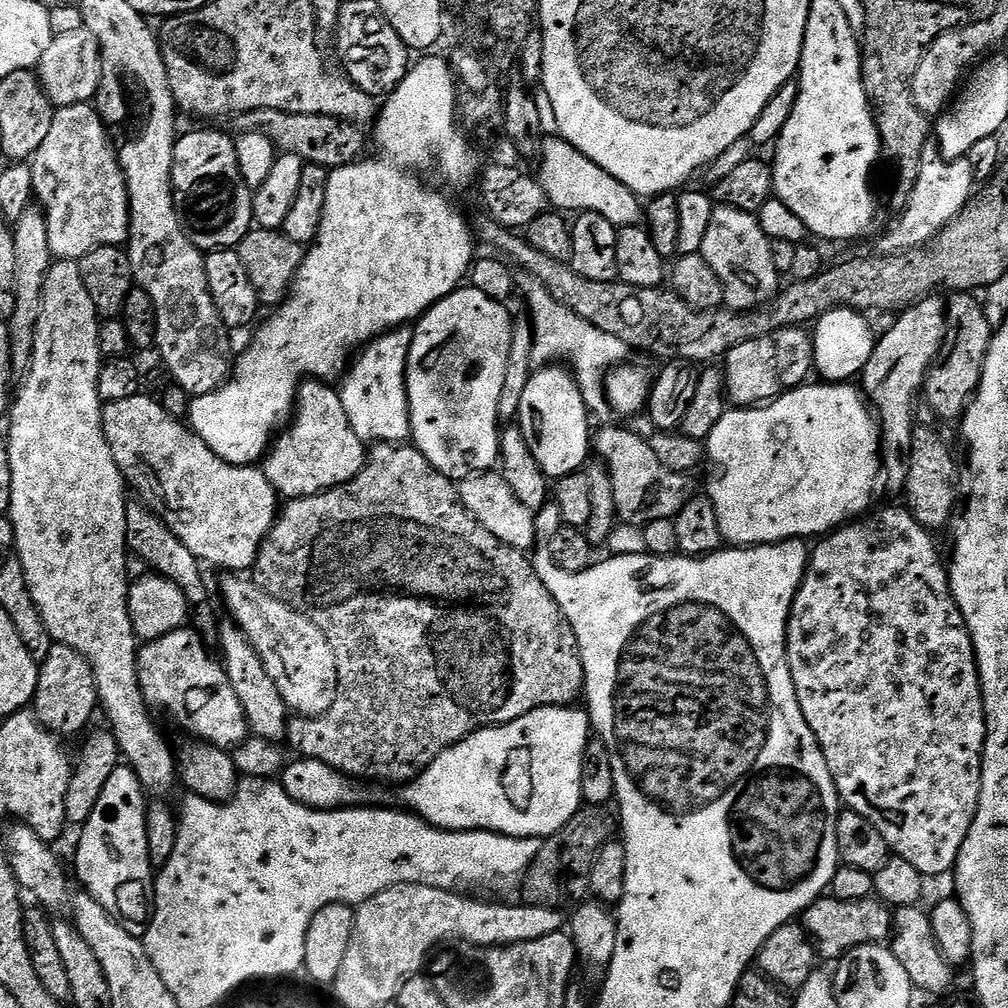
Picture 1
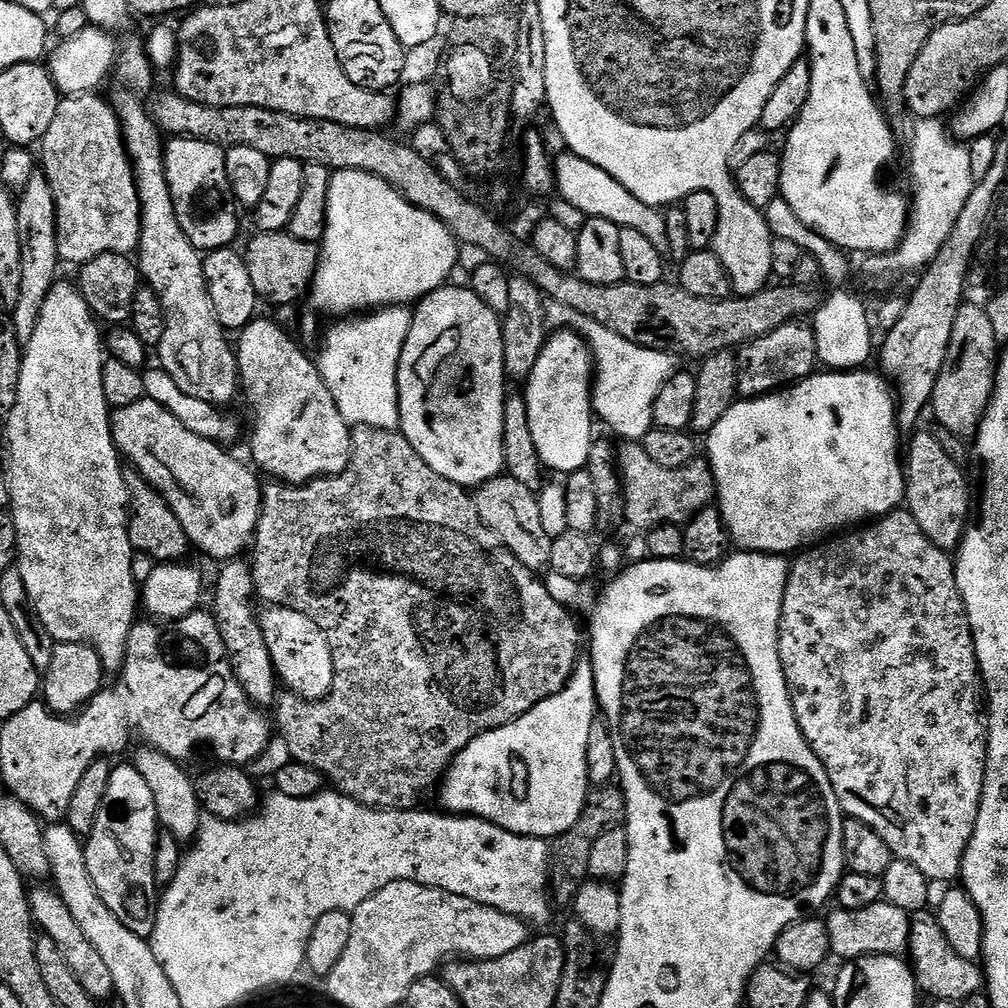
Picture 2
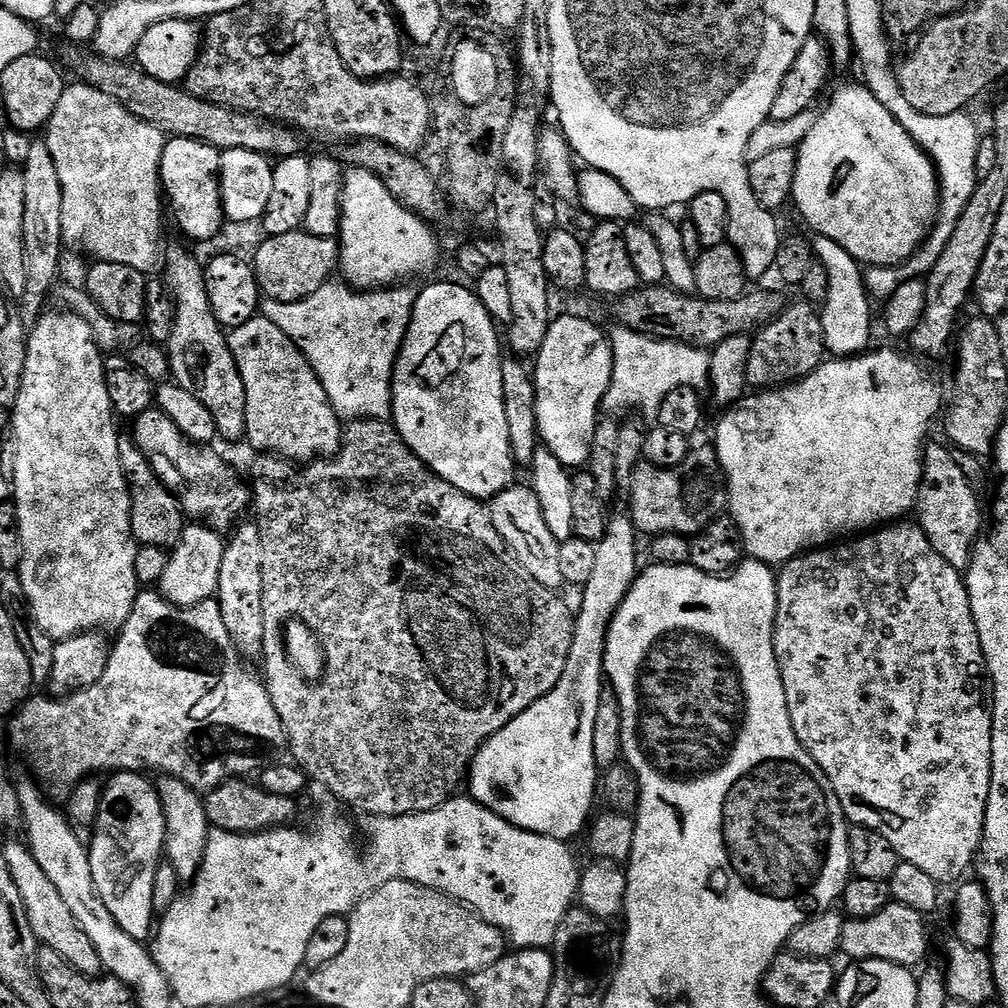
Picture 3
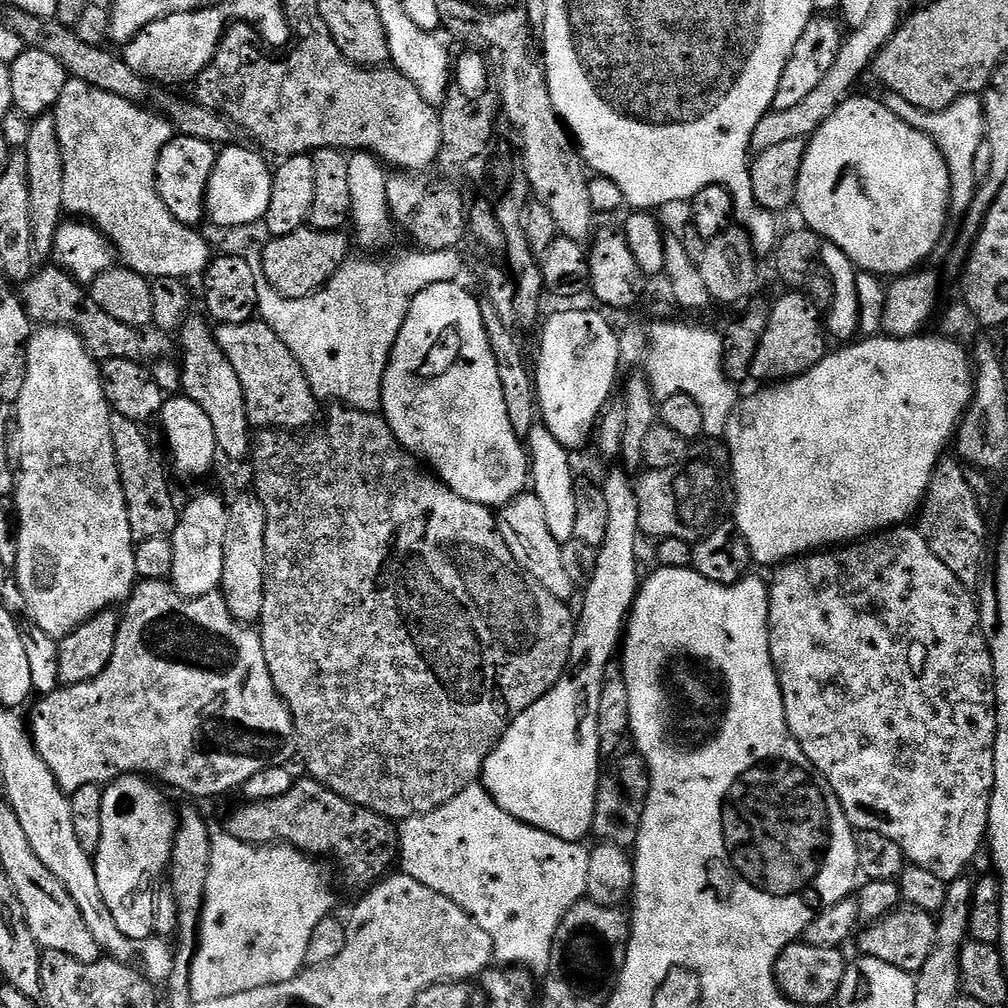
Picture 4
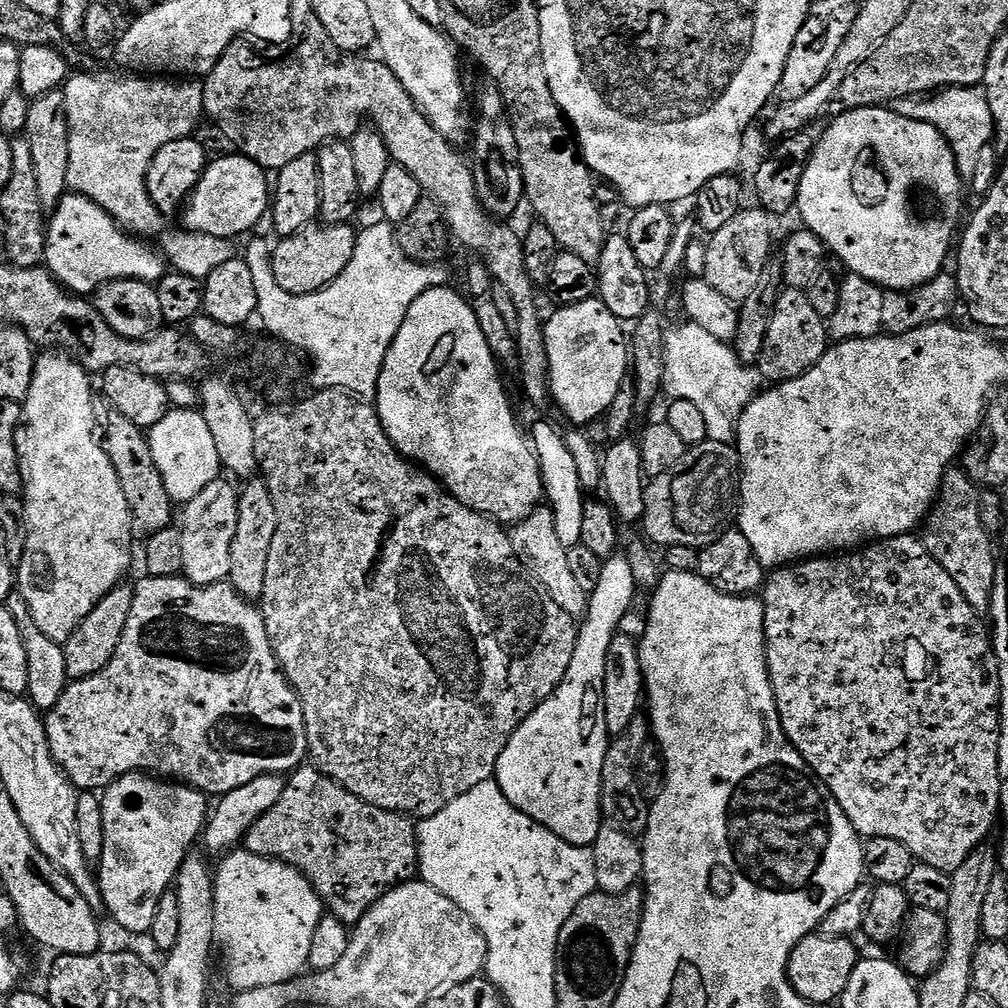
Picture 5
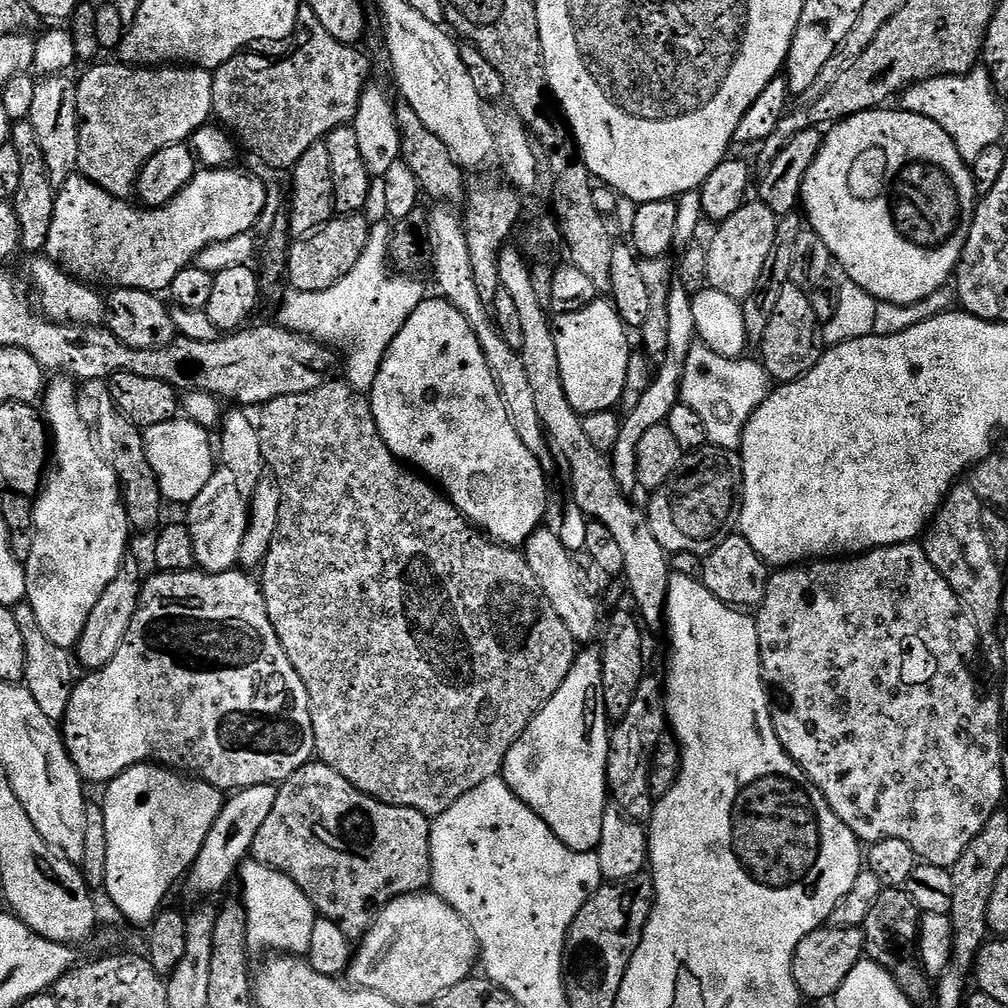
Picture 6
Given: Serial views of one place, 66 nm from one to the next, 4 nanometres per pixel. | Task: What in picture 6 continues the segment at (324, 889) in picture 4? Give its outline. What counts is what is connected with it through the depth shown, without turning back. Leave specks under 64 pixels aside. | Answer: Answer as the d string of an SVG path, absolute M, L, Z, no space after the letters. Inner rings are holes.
M247 859L240 865L238 880L244 883L242 903L246 910L248 923L248 947L253 953L268 952L272 954L304 954L310 946L310 938L314 934L314 926L318 913L310 898L286 874L274 870L270 866L260 864L257 860Z

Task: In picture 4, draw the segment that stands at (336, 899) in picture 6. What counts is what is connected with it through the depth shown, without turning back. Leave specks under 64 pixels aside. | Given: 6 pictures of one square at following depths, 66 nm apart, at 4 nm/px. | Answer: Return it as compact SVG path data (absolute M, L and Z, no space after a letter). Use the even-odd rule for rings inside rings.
M311 778L297 779L286 794L269 800L254 800L245 803L245 808L232 812L228 816L227 835L238 838L247 844L287 844L300 852L306 852L313 858L336 856L344 876L359 890L367 890L379 884L393 871L398 860L398 828L393 821L379 816L374 810L366 810L322 786Z

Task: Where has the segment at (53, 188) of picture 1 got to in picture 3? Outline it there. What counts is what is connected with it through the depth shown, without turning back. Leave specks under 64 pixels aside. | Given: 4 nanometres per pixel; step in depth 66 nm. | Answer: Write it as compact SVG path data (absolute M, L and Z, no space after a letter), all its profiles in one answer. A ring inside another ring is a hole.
M83 82L69 83L64 89L62 98L58 98L58 106L54 106L54 114L46 129L46 143L50 154L54 157L54 166L58 169L58 179L62 182L62 238L65 245L81 248L84 252L96 256L97 261L122 262L122 266L134 266L134 270L145 274L161 267L162 248L160 252L160 200L162 204L162 189L160 186L160 163L164 153L166 137L154 126L142 122L126 106L122 106L110 94L102 94L102 90L94 90Z

